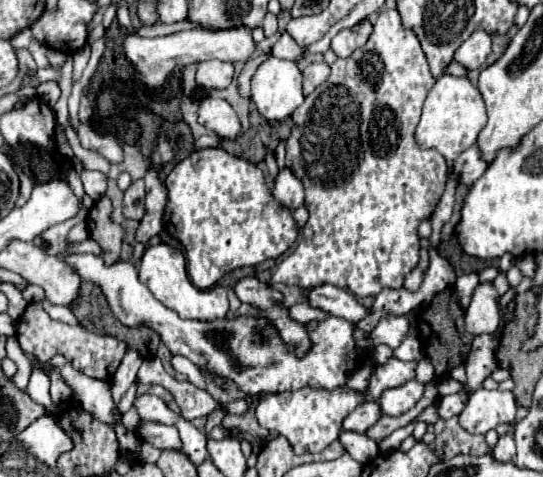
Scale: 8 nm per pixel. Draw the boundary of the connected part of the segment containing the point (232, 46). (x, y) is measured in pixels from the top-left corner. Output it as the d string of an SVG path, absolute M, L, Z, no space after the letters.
M245 25L231 27L231 29L191 29L191 31L179 31L173 35L153 37L153 39L127 35L123 43L123 51L127 59L139 71L139 79L149 87L161 87L173 69L185 67L189 63L199 63L205 59L219 59L219 61L231 61L231 63L247 61L253 55L255 47L257 43L251 37L251 29Z

